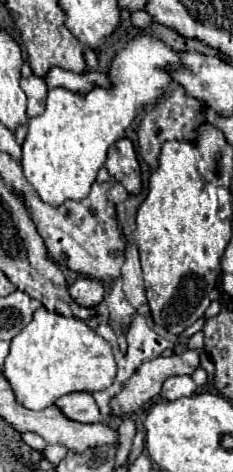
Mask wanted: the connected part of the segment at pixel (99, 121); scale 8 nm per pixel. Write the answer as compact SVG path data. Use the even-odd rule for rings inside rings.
M137 35L129 39L113 57L107 77L111 81L111 87L93 87L89 93L71 93L67 89L49 89L45 99L45 111L39 117L29 119L29 131L23 143L23 157L21 165L25 171L25 179L33 185L41 201L49 205L61 205L67 199L81 201L89 195L91 185L95 183L97 171L103 167L107 149L119 141L125 135L125 129L133 123L139 109L145 105L157 103L157 99L165 93L165 89L171 85L171 73L181 69L181 51L175 51L167 47L159 37L153 35Z

